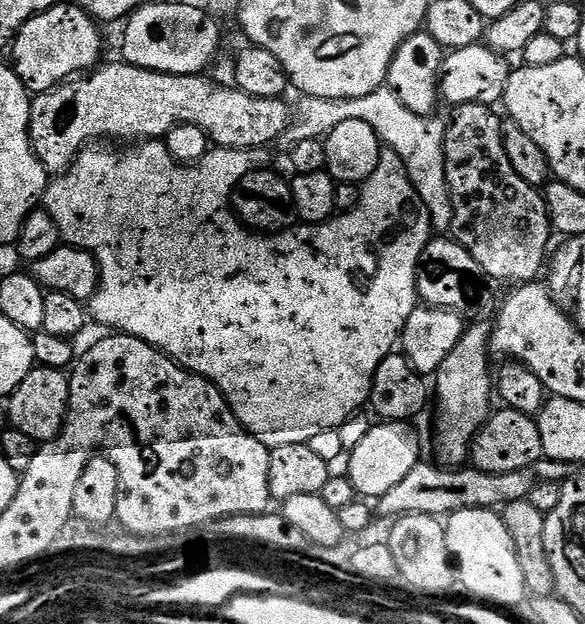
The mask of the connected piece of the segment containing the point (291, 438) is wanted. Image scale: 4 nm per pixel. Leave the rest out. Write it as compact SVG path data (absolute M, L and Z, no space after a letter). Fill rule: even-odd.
M148 140L133 146L136 147L126 151L125 154L111 154L108 150L92 150L93 148L81 149L72 165L57 177L60 179L57 182L55 179L44 191L42 199L48 213L56 221L61 239L77 248L90 250L100 266L100 285L96 287L96 293L90 299L91 317L93 314L102 325L109 326L107 328L109 331L129 334L146 344L155 346L169 358L180 363L185 370L201 374L207 382L213 382L228 401L228 407L235 412L236 419L263 446L271 448L282 444L308 443L310 436L323 430L337 429L347 418L353 417L363 407L360 405L363 402L365 405L371 399L372 381L376 370L382 364L382 360L397 349L406 320L410 320L418 305L416 270L420 267L420 257L426 244L433 237L434 231L428 207L420 199L420 194L408 175L395 165L394 167L388 164L381 165L380 169L375 170L368 177L368 181L363 183L361 190L364 191L361 192L356 207L349 214L341 213L319 224L300 224L293 229L267 234L253 232L231 209L215 210L212 206L192 207L192 198L206 197L211 182L221 182L226 188L231 187L234 179L244 178L250 168L263 163L260 162L264 158L263 149L220 148L215 151L216 155L212 152L205 154L202 164L185 168L173 158L163 141Z

